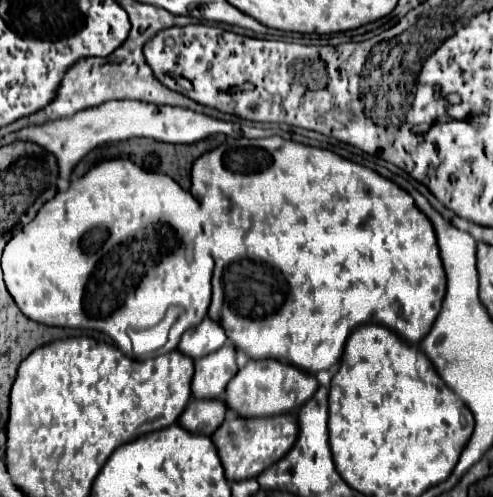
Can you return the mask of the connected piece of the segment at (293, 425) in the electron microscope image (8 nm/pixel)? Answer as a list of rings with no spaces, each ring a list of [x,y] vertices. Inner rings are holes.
[[[229,412],[225,422],[211,436],[211,440],[217,446],[217,454],[225,468],[225,476],[229,480],[245,480],[259,476],[265,468],[281,460],[295,446],[297,436],[299,436],[299,422],[297,416],[291,412],[283,416],[269,416],[265,420],[243,418],[239,414]]]

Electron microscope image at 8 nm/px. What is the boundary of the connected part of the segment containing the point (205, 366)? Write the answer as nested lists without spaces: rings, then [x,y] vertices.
[[[229,342],[217,352],[195,360],[191,390],[197,398],[221,398],[229,380],[237,374],[237,348]]]

